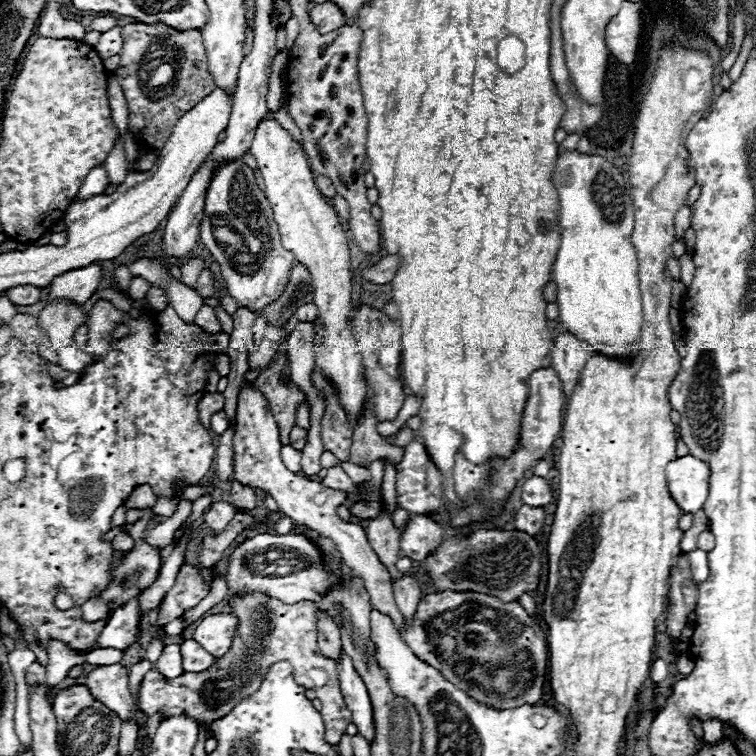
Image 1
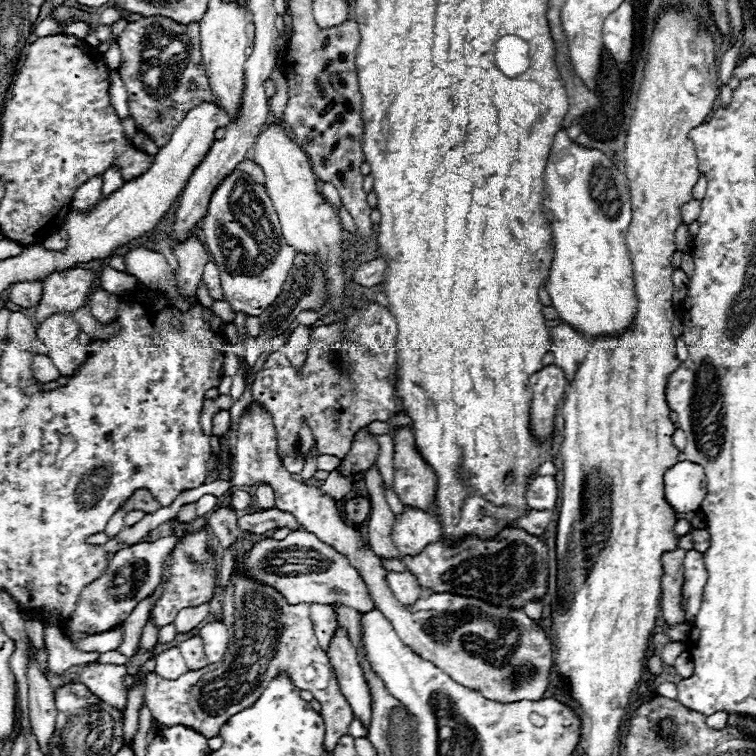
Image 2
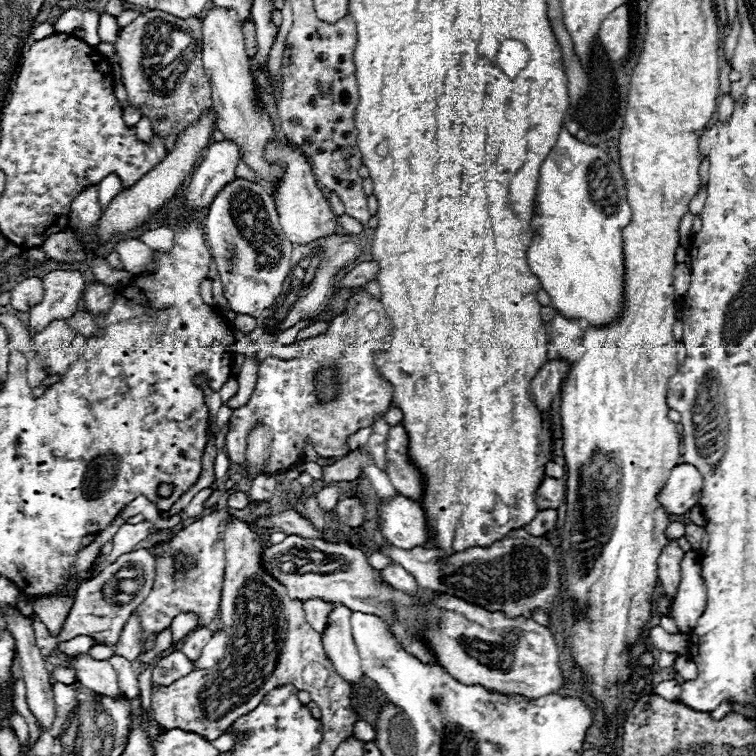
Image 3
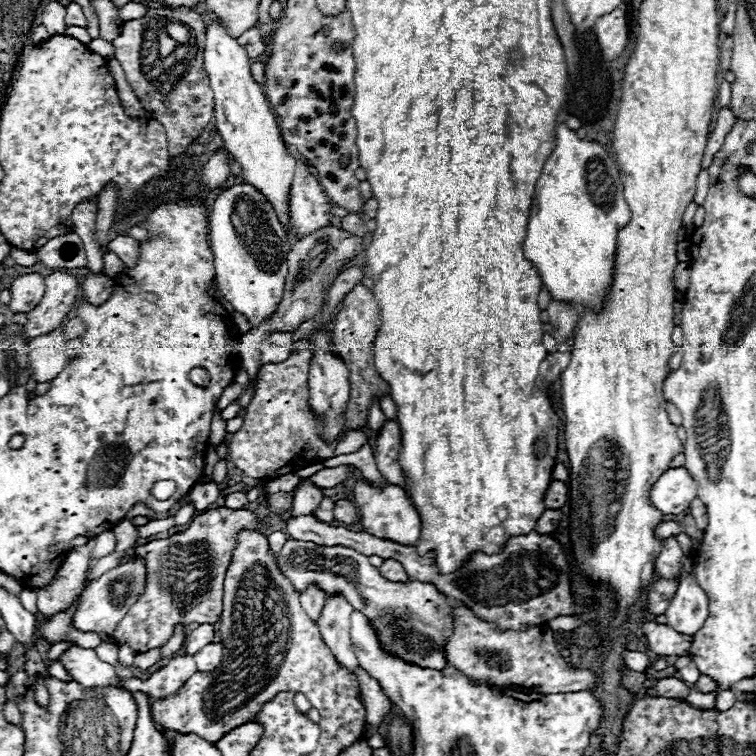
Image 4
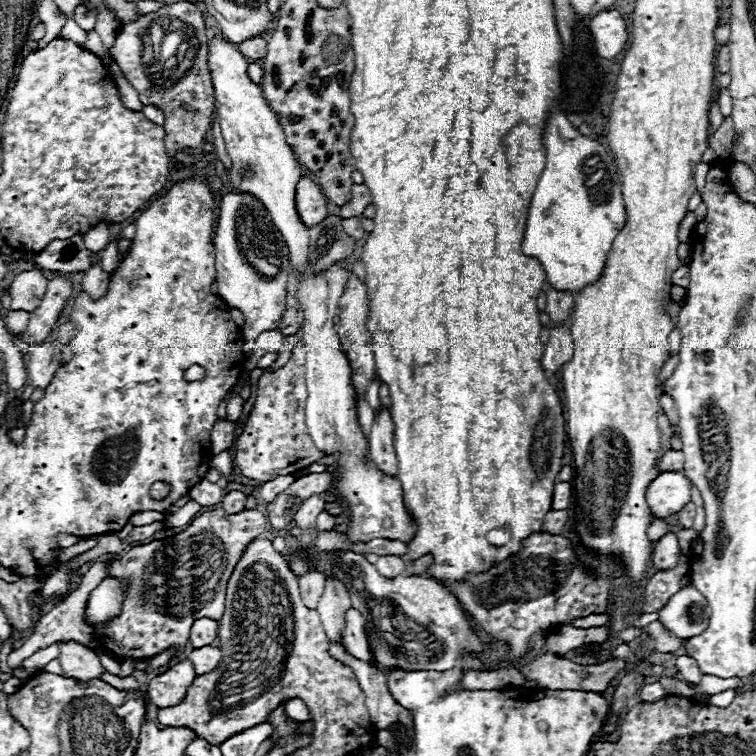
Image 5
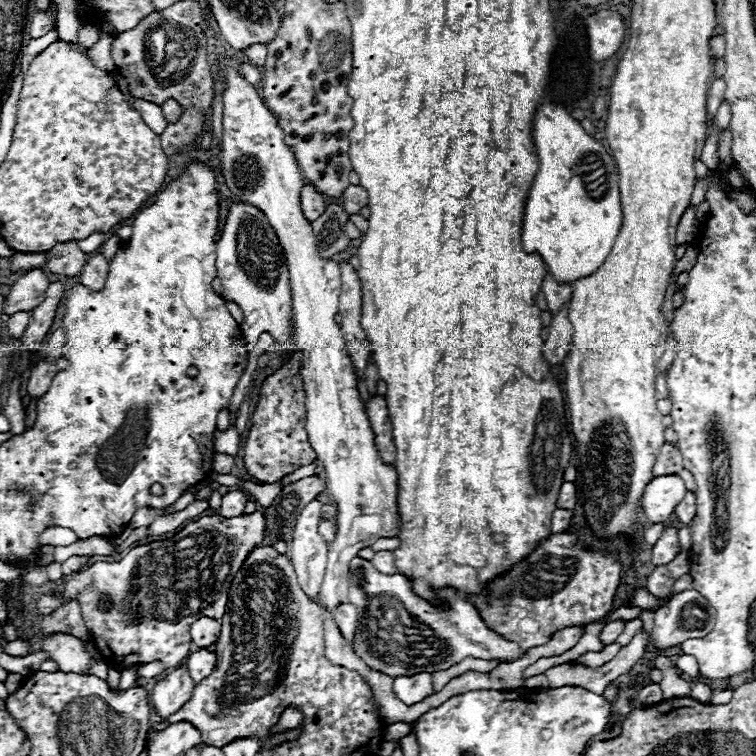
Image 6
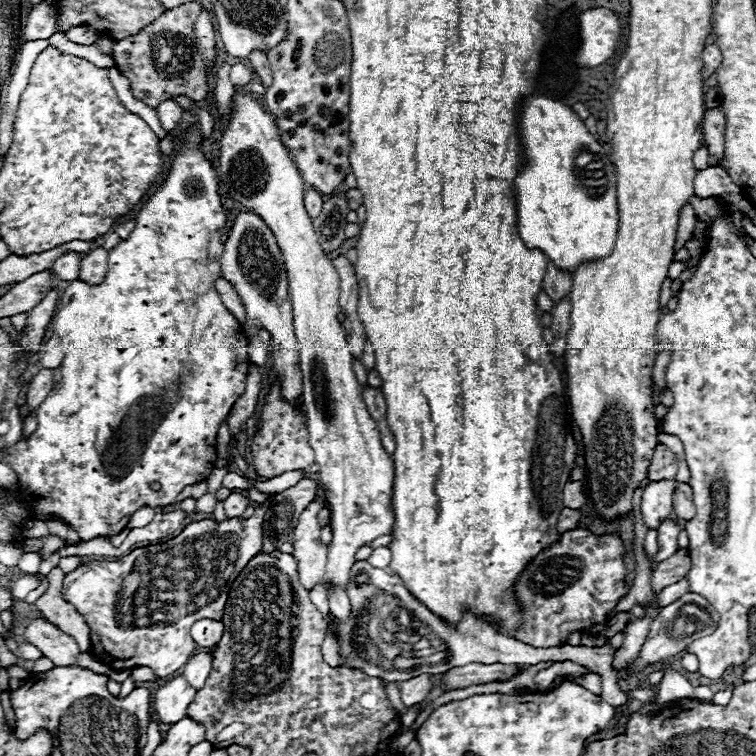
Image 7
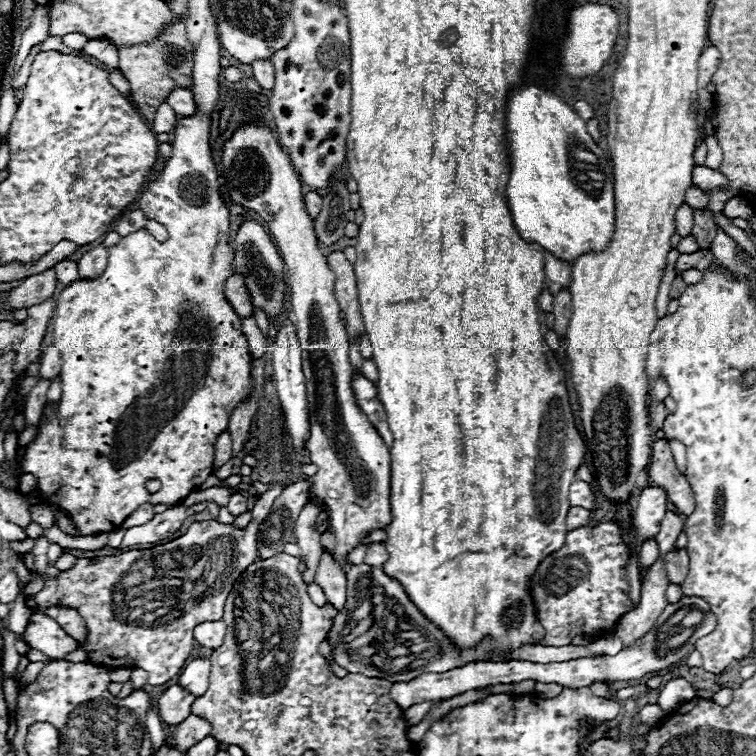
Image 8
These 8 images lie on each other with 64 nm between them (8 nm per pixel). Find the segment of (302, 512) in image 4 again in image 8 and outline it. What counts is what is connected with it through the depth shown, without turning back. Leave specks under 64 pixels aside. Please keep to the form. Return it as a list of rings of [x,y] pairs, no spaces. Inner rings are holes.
[[[306,504],[296,520],[294,526],[294,536],[296,536],[296,544],[300,548],[300,556],[306,562],[306,570],[302,572],[302,578],[306,580],[306,584],[314,582],[314,574],[316,568],[320,564],[324,546],[320,544],[320,532],[316,528],[316,518],[318,518],[320,508],[316,504]]]

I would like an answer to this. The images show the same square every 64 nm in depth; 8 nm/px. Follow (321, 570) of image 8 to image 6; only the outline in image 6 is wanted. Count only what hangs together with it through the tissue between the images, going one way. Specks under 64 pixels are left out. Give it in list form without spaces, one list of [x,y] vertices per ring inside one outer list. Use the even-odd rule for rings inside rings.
[[[344,604],[336,610],[336,624],[338,630],[342,634],[342,638],[352,644],[354,636],[356,636],[356,628],[358,628],[358,610],[352,604]]]

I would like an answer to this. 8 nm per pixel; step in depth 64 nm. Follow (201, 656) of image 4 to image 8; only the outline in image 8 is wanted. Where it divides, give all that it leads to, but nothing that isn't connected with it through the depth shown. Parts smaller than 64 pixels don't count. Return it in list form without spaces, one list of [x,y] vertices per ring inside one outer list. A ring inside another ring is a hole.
[[[194,658],[182,668],[178,682],[186,690],[190,690],[194,696],[202,696],[208,688],[208,676],[210,676],[210,660],[208,658]]]

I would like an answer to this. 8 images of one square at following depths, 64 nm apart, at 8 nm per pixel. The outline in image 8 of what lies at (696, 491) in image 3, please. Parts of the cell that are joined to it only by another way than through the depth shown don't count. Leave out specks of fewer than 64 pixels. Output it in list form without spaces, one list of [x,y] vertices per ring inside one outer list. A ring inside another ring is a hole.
[[[646,486],[638,496],[634,530],[648,540],[660,530],[660,522],[668,510],[668,492],[662,486]]]

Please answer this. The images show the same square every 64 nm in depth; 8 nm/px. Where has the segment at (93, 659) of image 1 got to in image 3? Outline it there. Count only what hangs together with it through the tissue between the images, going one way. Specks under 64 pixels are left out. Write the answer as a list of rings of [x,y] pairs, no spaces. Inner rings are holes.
[[[110,656],[108,662],[118,670],[118,678],[120,678],[120,688],[128,698],[134,698],[140,694],[138,690],[138,680],[136,680],[136,672],[132,670],[132,662],[122,660],[122,656]]]

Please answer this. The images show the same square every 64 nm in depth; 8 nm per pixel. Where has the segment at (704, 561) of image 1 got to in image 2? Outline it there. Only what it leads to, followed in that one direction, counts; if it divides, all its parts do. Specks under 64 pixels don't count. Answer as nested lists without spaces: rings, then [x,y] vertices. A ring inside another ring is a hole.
[[[688,550],[684,558],[684,594],[688,596],[686,602],[686,622],[692,622],[694,616],[700,610],[702,602],[702,588],[706,584],[706,566],[704,566],[704,556],[702,552]]]

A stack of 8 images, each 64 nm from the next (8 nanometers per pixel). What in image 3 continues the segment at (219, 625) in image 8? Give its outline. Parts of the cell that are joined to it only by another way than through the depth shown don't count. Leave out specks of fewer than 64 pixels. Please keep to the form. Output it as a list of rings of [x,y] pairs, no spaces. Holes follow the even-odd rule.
[[[198,628],[198,630],[194,630],[194,632],[190,632],[188,636],[186,636],[186,640],[184,640],[184,644],[180,646],[180,650],[184,652],[184,656],[192,662],[192,664],[196,664],[198,662],[198,658],[200,658],[200,652],[202,652],[202,648],[204,648],[204,644],[210,640],[210,630],[208,628]]]

